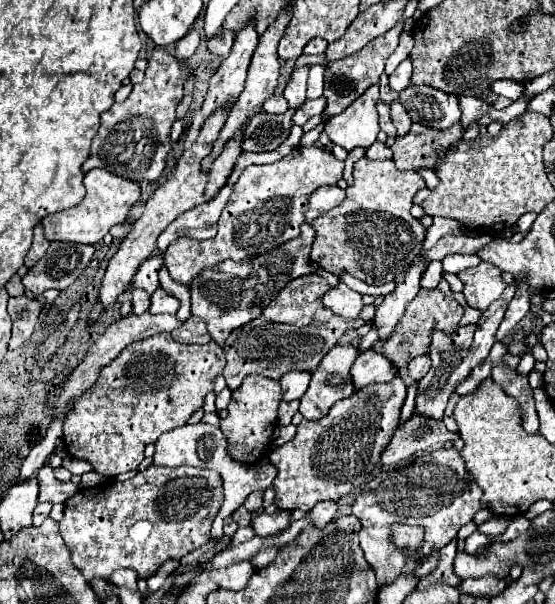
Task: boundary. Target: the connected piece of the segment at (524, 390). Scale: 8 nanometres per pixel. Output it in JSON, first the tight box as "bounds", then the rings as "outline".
{"bounds":[491,362,539,434],"outline":[[[497,362],[491,370],[491,378],[495,382],[499,382],[503,386],[503,390],[519,402],[519,406],[523,410],[523,428],[531,434],[537,432],[539,418],[535,412],[535,398],[533,398],[533,390],[529,386],[527,376],[521,376],[517,370],[511,370],[503,362]]]}

